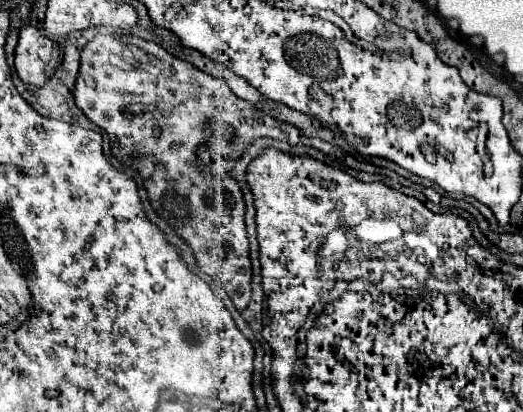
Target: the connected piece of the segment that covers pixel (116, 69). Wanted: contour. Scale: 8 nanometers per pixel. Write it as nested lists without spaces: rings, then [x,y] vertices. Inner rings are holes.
[[[125,33],[97,35],[83,47],[73,93],[77,107],[83,109],[83,113],[95,125],[105,129],[111,137],[113,157],[141,175],[155,213],[165,219],[165,223],[171,225],[175,233],[191,247],[199,269],[227,291],[237,311],[243,311],[251,299],[251,261],[245,231],[243,193],[231,179],[215,182],[215,177],[209,177],[209,169],[201,161],[197,161],[197,149],[207,139],[217,137],[221,153],[227,159],[235,161],[237,157],[241,157],[243,149],[257,137],[271,137],[297,145],[297,137],[301,133],[293,129],[293,125],[281,123],[259,111],[257,107],[249,105],[247,101],[239,99],[223,79],[199,71],[195,65],[167,53],[161,45],[153,41],[145,41]]]

